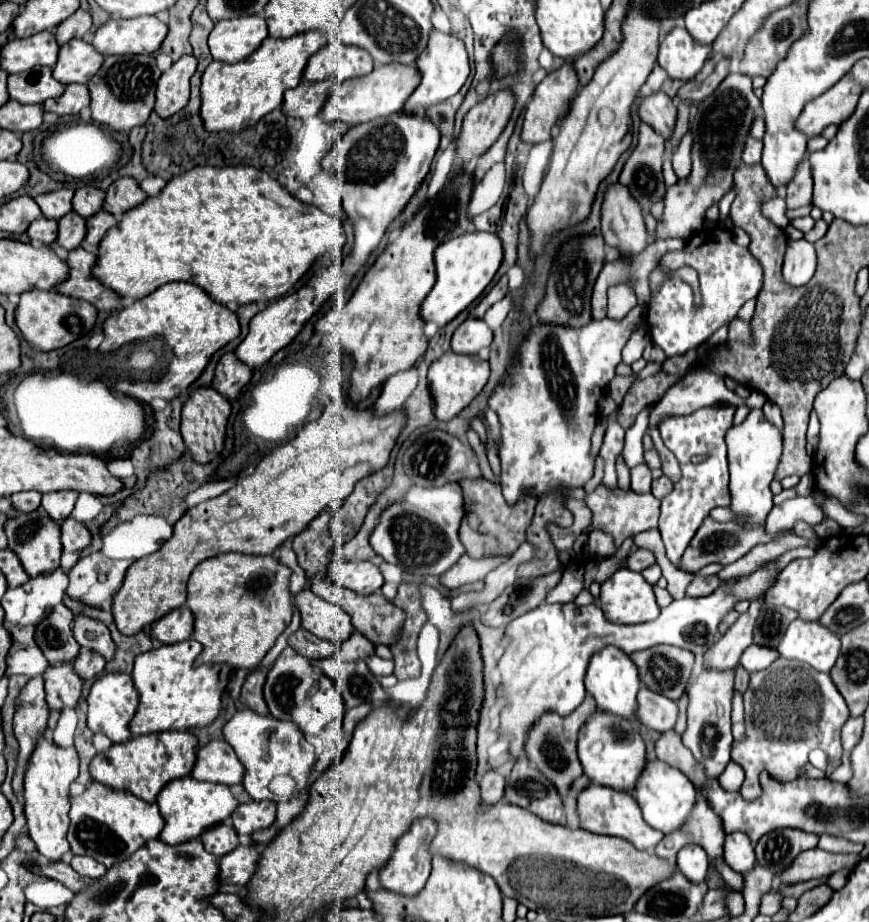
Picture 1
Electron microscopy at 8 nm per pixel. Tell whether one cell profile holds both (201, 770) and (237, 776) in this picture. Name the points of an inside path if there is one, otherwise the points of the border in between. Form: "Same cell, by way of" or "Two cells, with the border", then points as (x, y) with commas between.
Same cell, by way of (219, 774)

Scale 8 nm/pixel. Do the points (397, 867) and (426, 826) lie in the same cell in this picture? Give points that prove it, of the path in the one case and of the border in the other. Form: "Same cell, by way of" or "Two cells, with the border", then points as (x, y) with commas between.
Same cell, by way of (413, 847)

